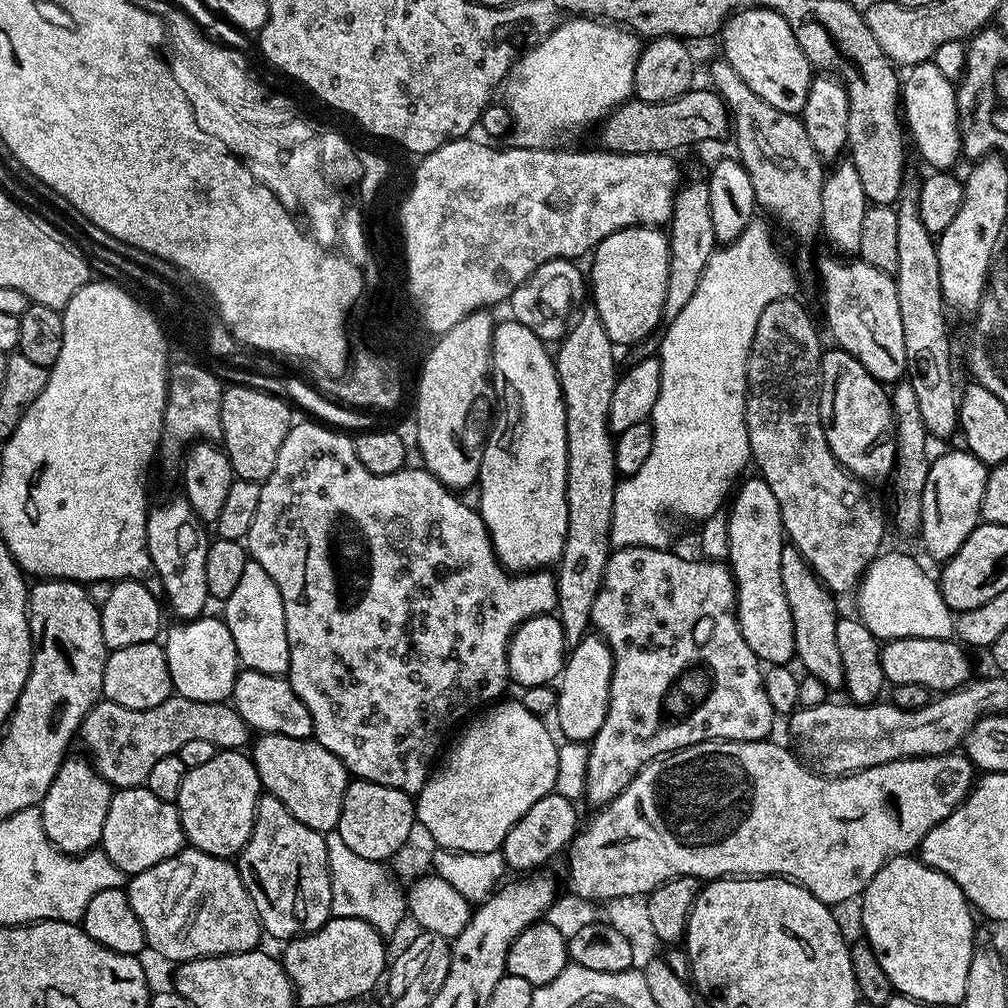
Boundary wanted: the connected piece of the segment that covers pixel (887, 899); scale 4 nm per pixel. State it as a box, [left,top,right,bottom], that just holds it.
[859,855,974,1006]

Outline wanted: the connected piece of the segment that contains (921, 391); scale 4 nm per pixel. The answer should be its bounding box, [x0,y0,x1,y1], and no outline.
[894,179,960,437]

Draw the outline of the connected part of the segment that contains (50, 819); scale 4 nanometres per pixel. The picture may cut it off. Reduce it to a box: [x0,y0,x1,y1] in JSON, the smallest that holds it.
[39,759,113,856]

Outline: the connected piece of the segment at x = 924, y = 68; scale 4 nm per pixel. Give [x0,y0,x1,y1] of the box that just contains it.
[902,62,962,170]

